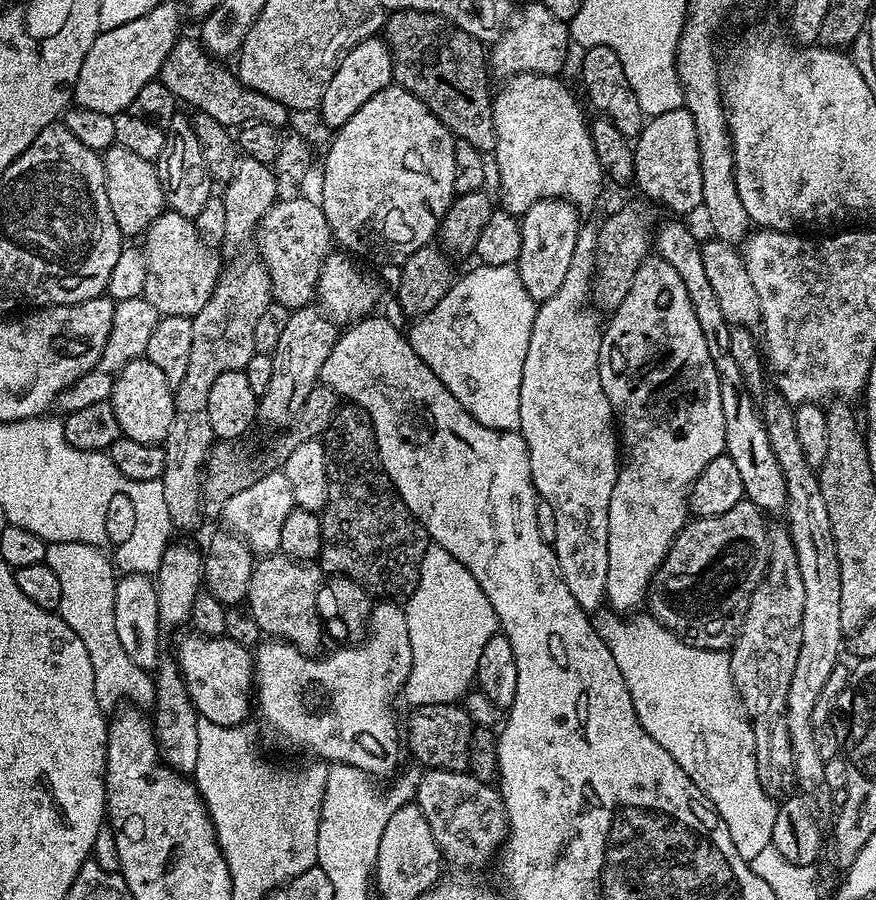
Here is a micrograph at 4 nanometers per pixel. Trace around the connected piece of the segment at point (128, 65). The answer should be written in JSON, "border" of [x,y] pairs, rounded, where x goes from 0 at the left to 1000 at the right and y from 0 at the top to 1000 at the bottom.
{"border":[[[184,2],[176,11],[171,11],[171,16],[162,16],[162,20],[153,20],[153,24],[144,24],[144,29],[130,29],[130,33],[114,34],[107,42],[107,51],[103,51],[98,60],[98,69],[94,69],[94,78],[89,78],[89,91],[84,99],[86,114],[98,122],[112,122],[127,129],[145,122],[148,113],[158,109],[158,100],[182,86],[185,69],[189,69],[189,60],[194,60],[207,39],[207,10],[202,9],[192,2]]]}

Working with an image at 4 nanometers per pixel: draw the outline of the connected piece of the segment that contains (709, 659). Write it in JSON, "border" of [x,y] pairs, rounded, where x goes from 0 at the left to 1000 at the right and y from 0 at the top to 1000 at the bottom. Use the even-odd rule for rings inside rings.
{"border":[[[689,678],[679,686],[678,692],[696,727],[701,727],[705,744],[710,744],[715,767],[719,767],[721,790],[733,811],[737,811],[737,816],[747,820],[747,824],[751,824],[760,838],[765,838],[767,848],[775,851],[787,867],[793,869],[797,878],[801,878],[822,911],[829,913],[831,930],[838,938],[839,947],[855,958],[870,943],[880,939],[888,893],[874,882],[874,878],[870,878],[865,869],[861,816],[845,774],[840,772],[840,759],[833,744],[833,728],[830,723],[795,721],[756,697],[740,682],[731,683],[721,682],[713,687],[697,678]]]}

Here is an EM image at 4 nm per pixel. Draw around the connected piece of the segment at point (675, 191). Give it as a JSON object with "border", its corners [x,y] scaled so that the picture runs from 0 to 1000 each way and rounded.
{"border":[[[784,120],[764,122],[761,127],[743,130],[729,151],[725,152],[721,170],[726,190],[725,208],[731,208],[745,228],[755,227],[764,231],[767,238],[790,236],[793,231],[796,234],[803,228],[797,144],[792,144],[792,131]]]}

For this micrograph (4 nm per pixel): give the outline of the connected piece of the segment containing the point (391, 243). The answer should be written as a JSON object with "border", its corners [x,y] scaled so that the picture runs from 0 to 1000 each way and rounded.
{"border":[[[444,96],[432,100],[432,104],[427,104],[427,109],[422,109],[422,113],[418,113],[414,118],[409,118],[409,122],[401,131],[389,140],[382,143],[379,161],[374,164],[374,170],[370,173],[370,197],[365,200],[365,218],[363,217],[363,226],[365,232],[372,238],[372,247],[379,257],[379,266],[392,279],[401,282],[403,286],[412,287],[417,284],[420,289],[426,289],[429,293],[449,293],[455,296],[460,293],[463,287],[468,287],[468,282],[473,282],[473,278],[485,274],[490,270],[489,267],[499,261],[502,256],[502,243],[509,238],[509,233],[518,219],[522,217],[518,207],[518,193],[521,186],[518,184],[518,162],[521,161],[521,152],[516,150],[515,144],[502,134],[489,119],[477,109],[473,109],[473,104],[468,104],[455,96]]]}

